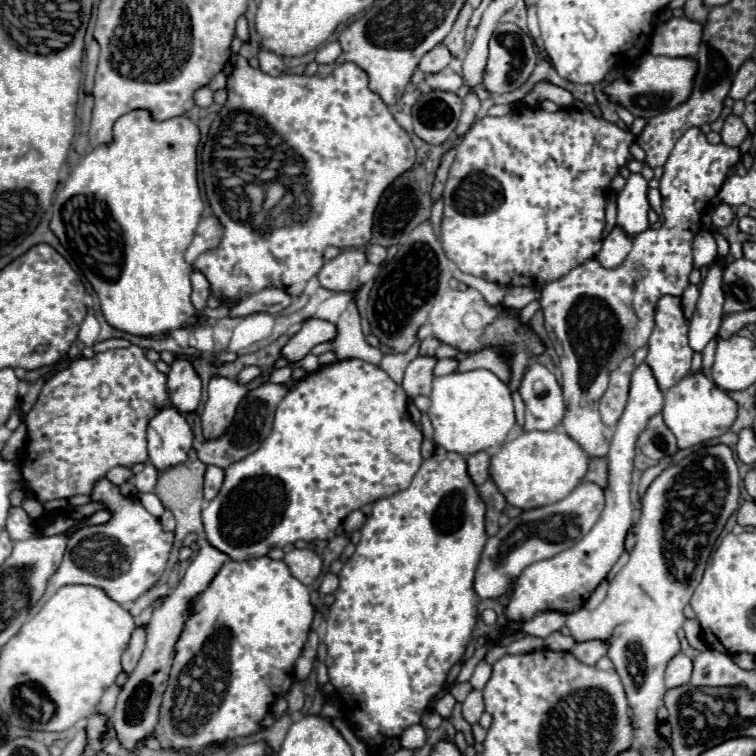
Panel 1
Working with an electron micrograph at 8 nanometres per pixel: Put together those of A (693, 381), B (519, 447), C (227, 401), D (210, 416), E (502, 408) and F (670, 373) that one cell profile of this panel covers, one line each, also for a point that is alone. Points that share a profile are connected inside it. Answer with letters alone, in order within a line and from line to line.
A
B
C D
E
F

